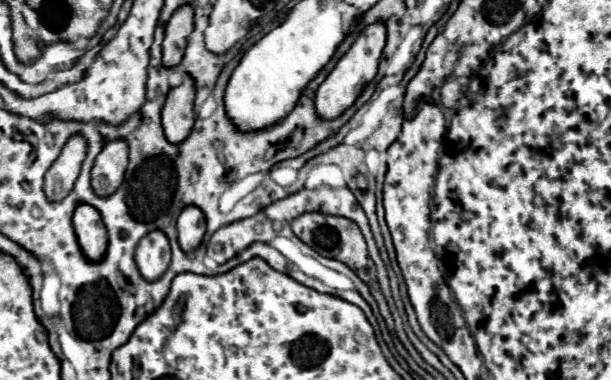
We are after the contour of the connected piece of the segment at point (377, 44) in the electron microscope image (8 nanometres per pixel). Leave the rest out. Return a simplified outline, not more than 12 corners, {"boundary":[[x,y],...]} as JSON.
{"boundary":[[384,22],[368,24],[316,90],[332,120],[376,76]]}

